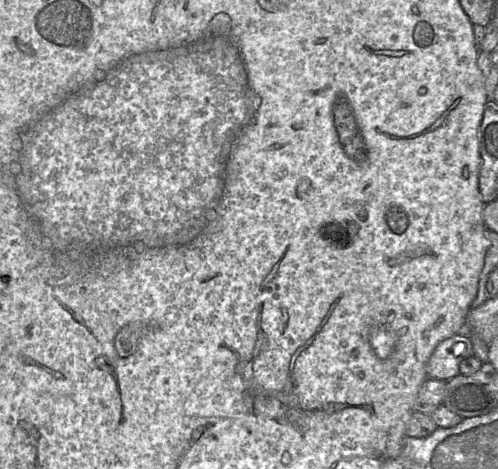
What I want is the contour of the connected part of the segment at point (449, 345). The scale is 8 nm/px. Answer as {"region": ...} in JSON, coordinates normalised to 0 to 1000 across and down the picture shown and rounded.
{"region":[[[932,708],[886,727],[857,774],[859,806],[896,812],[918,802],[924,772],[950,755],[948,727]]]}

